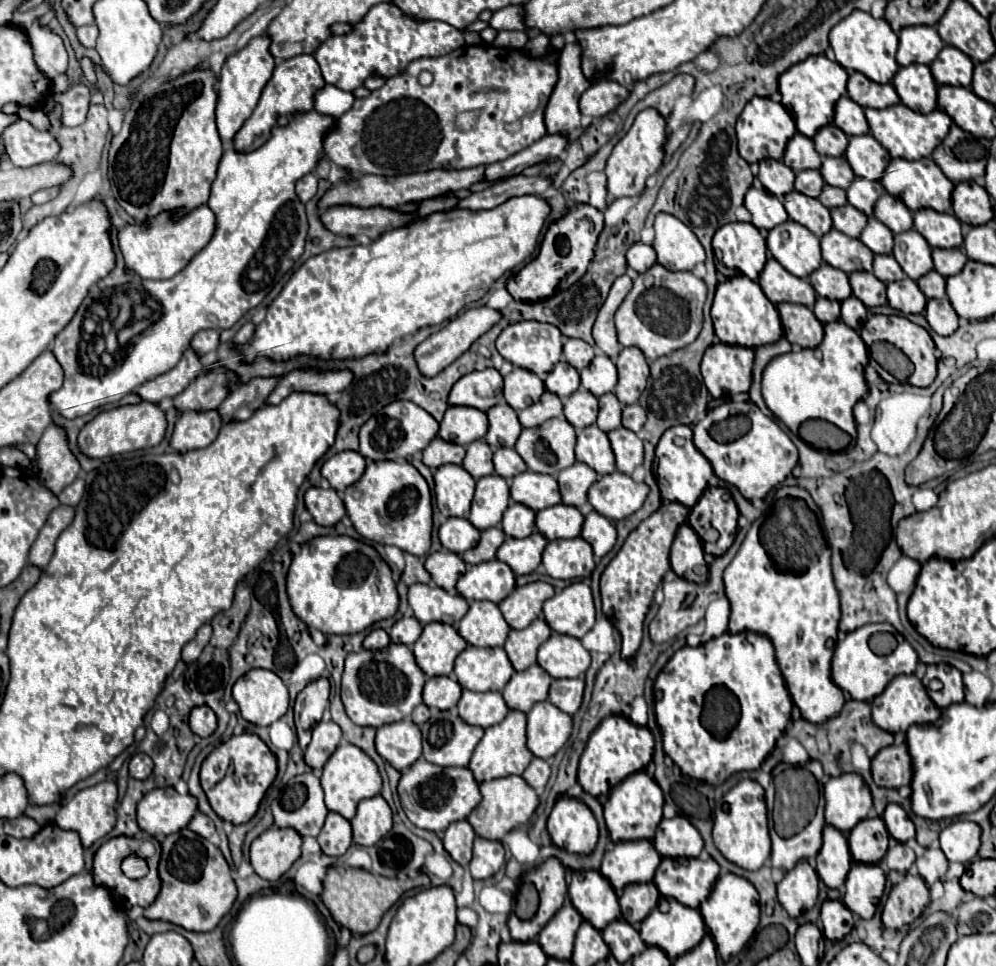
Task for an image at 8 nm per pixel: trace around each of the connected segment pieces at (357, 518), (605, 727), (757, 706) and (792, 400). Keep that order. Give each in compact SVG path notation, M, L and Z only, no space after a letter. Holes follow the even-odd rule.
M369 461L363 477L345 491L347 515L365 539L395 545L411 555L427 555L431 549L432 495L427 481L411 463Z
M611 715L601 721L601 725L593 731L593 735L587 741L587 747L579 761L579 773L577 779L585 793L593 797L609 795L619 781L627 779L631 773L639 773L649 765L653 757L653 735L647 727L637 727L629 719Z
M751 631L737 635L723 633L705 645L679 649L657 675L655 689L661 691L661 699L655 703L655 717L663 735L665 755L673 759L683 775L707 785L721 785L733 773L759 769L777 739L783 735L793 709L771 641ZM713 691L723 693L723 701L721 697L709 697Z
M831 321L825 325L825 337L817 349L801 349L799 353L785 353L775 357L763 371L763 399L771 413L783 421L793 433L797 433L799 425L807 419L825 419L845 433L849 433L853 439L857 437L853 407L857 401L863 399L867 393L867 381L865 381L865 367L869 363L869 347L865 345L859 333L853 329L847 329L843 321Z

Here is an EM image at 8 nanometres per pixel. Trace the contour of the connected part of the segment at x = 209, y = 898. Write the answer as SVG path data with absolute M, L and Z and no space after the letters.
M181 829L163 839L159 877L159 897L145 909L145 917L169 921L187 931L207 933L215 929L237 899L237 887L221 849L197 833L191 833L191 829Z

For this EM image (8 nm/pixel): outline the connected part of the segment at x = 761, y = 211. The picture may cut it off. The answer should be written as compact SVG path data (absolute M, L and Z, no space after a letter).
M753 185L747 191L745 207L753 215L751 223L757 229L767 229L769 231L775 225L781 225L781 223L785 223L789 219L783 203L773 193L767 193L767 189L763 189L763 187Z

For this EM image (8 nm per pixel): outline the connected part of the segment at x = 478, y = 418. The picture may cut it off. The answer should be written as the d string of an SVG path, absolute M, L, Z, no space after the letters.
M449 407L441 421L439 437L451 443L469 445L485 437L487 433L487 415L475 407Z

